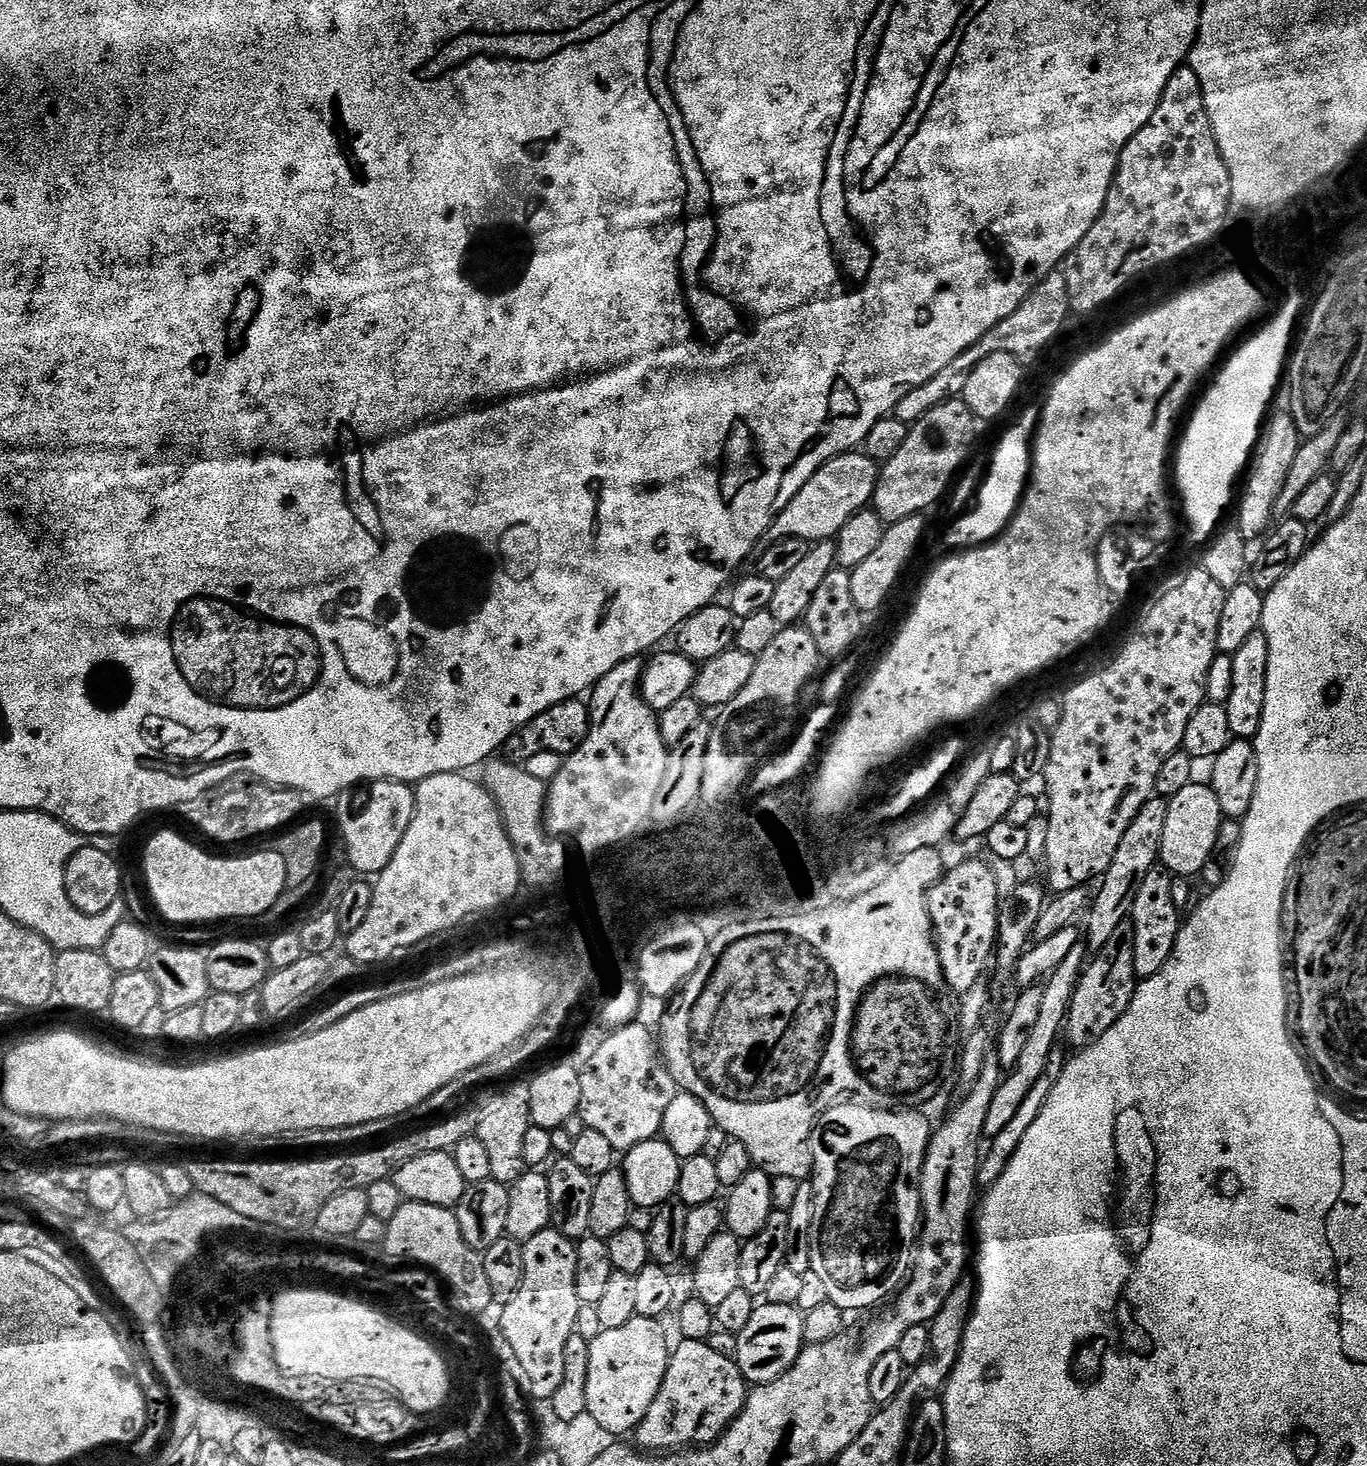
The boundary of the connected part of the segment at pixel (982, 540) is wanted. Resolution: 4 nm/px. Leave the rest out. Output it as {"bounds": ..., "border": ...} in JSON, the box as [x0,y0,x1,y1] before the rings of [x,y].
{"bounds":[944,412,1038,553],"border":[[[1028,412],[1004,437],[992,456],[988,477],[980,484],[980,493],[969,512],[964,512],[948,528],[944,544],[953,553],[967,552],[969,548],[981,548],[1003,534],[1008,523],[1016,515],[1020,501],[1030,480],[1030,465],[1034,460],[1034,437],[1038,431],[1037,413]]]}

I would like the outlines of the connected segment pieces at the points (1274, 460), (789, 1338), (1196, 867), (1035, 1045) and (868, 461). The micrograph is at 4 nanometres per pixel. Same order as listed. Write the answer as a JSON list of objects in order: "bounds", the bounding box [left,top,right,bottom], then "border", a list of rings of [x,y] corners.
[{"bounds":[1238,413,1302,542],"border":[[[1273,413],[1265,423],[1260,439],[1254,450],[1253,466],[1249,469],[1250,478],[1246,484],[1244,496],[1238,502],[1238,534],[1241,539],[1251,542],[1256,538],[1261,539],[1270,529],[1274,522],[1274,510],[1278,497],[1288,478],[1290,468],[1294,464],[1297,452],[1299,452],[1302,437],[1291,413]]]},{"bounds":[735,1303,804,1385],"border":[[[761,1303],[750,1314],[750,1322],[736,1333],[735,1362],[749,1385],[769,1384],[790,1370],[804,1351],[804,1313],[795,1306]]]},{"bounds":[1159,783,1226,877],"border":[[[1207,783],[1187,784],[1168,800],[1166,830],[1162,830],[1159,863],[1173,876],[1198,877],[1220,840],[1220,827],[1223,824],[1226,824],[1226,817],[1214,790]]]},{"bounds":[984,943,1086,1137],"border":[[[1083,943],[1076,944],[1074,950],[1070,950],[1070,954],[1066,954],[1066,958],[1062,958],[1062,962],[1052,971],[1052,975],[1047,977],[1046,985],[1043,987],[1042,1010],[1039,1011],[1038,1022],[1035,1023],[1030,1032],[1026,1050],[1023,1050],[1021,1058],[1014,1067],[1014,1071],[1011,1073],[1013,1076],[1005,1075],[1001,1079],[1000,1089],[997,1090],[990,1102],[990,1114],[986,1114],[986,1126],[984,1127],[985,1137],[996,1136],[1012,1121],[1016,1111],[1021,1108],[1022,1102],[1026,1102],[1030,1090],[1034,1090],[1034,1082],[1038,1082],[1038,1078],[1042,1078],[1050,1054],[1053,1048],[1057,1047],[1059,1040],[1056,1039],[1059,1036],[1061,1039],[1062,1029],[1065,1027],[1068,1018],[1068,1006],[1072,1002],[1076,984],[1080,981],[1080,973],[1086,967],[1084,952],[1086,953],[1085,945]]]},{"bounds":[767,450,880,542],"border":[[[853,450],[835,456],[808,479],[806,486],[798,490],[798,494],[788,503],[786,510],[778,514],[778,518],[768,529],[767,539],[773,541],[802,538],[809,542],[832,540],[839,536],[842,526],[846,526],[851,516],[869,507],[879,480],[880,468],[877,461],[863,451]]]}]

